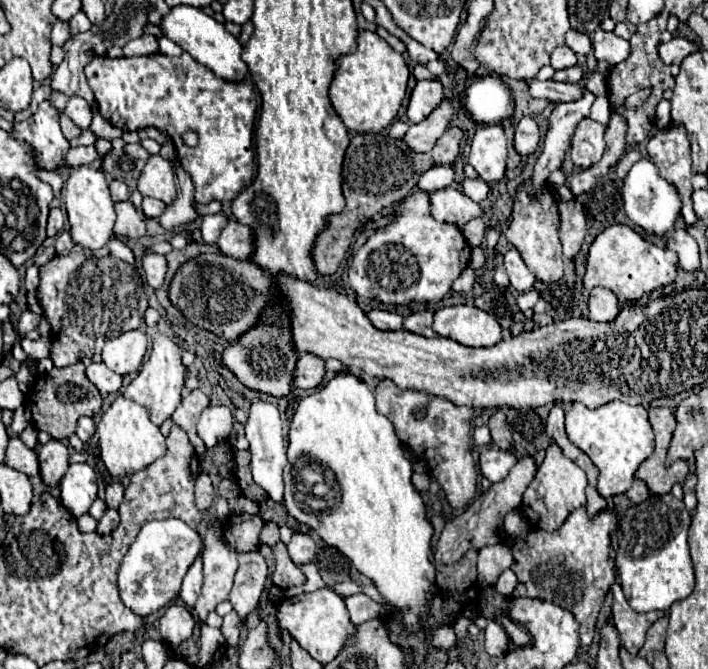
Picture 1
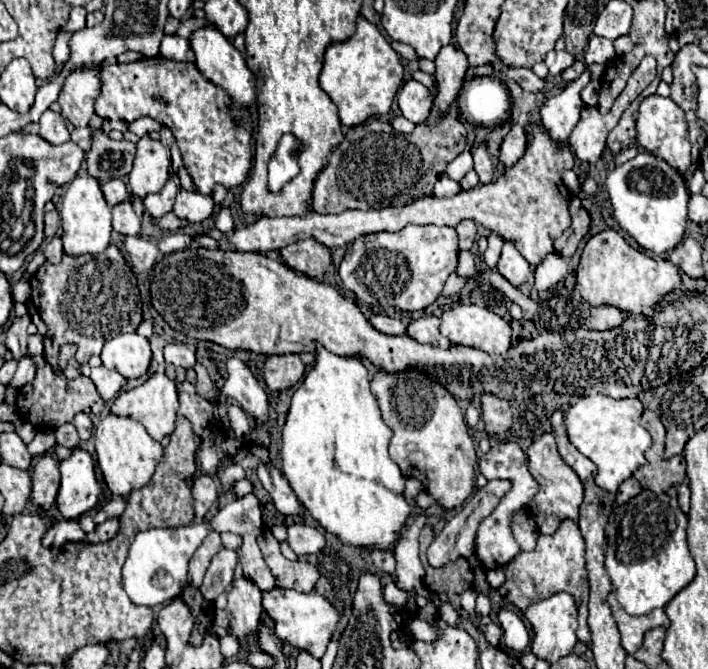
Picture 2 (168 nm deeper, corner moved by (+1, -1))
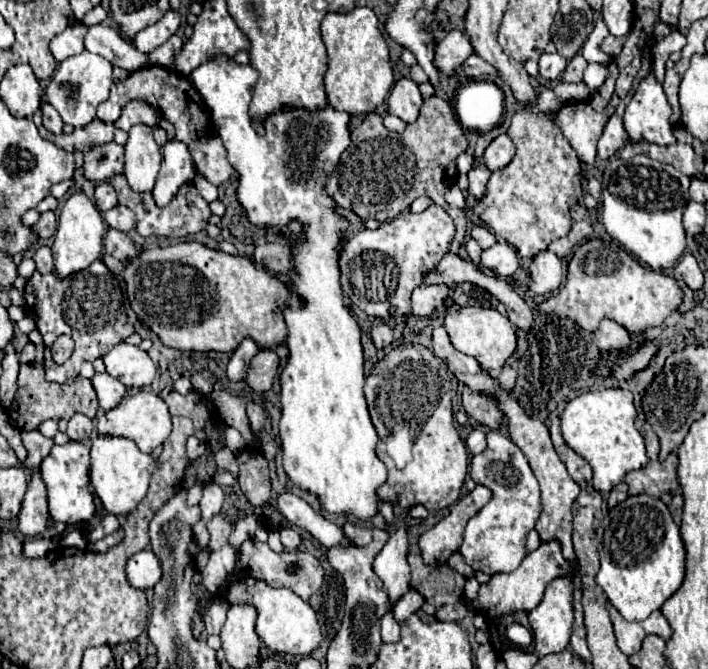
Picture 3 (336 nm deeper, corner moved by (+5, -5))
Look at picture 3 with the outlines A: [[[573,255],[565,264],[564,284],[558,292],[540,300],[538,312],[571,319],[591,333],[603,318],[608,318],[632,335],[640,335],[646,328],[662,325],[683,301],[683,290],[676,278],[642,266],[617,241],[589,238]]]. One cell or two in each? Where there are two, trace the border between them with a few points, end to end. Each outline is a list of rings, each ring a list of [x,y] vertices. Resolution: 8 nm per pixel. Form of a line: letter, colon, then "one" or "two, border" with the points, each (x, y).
A: one

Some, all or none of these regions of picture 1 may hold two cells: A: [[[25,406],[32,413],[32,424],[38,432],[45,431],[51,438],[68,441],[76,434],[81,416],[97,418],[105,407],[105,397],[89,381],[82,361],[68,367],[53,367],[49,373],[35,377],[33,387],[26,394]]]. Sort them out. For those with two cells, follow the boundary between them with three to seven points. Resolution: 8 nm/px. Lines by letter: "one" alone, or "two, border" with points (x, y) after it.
A: one

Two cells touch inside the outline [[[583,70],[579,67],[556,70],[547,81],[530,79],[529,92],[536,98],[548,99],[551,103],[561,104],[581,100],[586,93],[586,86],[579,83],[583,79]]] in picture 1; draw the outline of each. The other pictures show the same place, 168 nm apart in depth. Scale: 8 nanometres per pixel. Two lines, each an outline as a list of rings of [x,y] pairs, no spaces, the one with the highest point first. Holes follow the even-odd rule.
[[[569,67],[568,69],[556,70],[552,79],[564,83],[579,83],[583,79],[583,70],[579,67]]]
[[[552,78],[547,81],[530,79],[528,85],[531,96],[548,99],[555,104],[581,100],[586,93],[586,86],[583,83],[564,83],[554,81]]]

